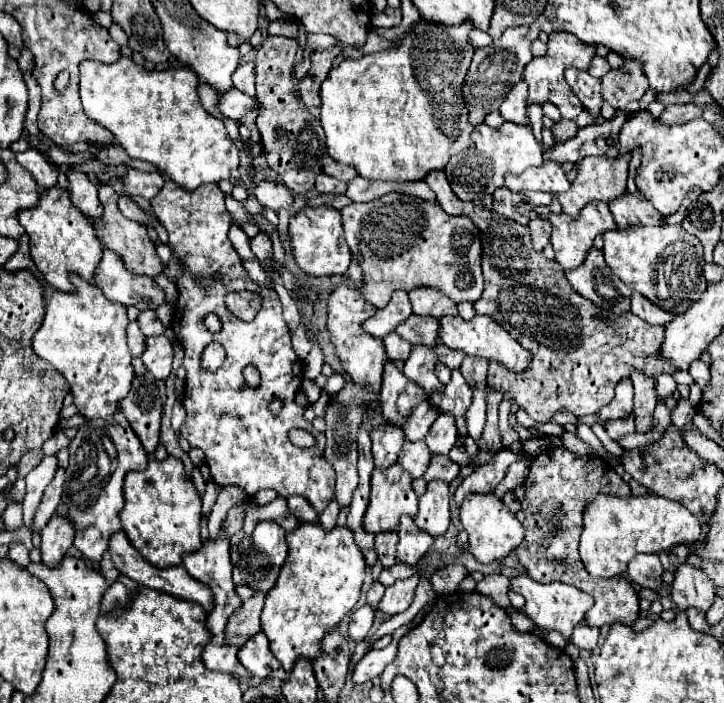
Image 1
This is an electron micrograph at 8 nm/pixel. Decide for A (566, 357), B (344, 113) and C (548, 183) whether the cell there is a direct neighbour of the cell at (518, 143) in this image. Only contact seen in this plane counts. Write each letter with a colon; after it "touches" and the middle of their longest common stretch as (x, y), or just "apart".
A: touches (456, 194)
B: touches (463, 149)
C: touches (520, 173)

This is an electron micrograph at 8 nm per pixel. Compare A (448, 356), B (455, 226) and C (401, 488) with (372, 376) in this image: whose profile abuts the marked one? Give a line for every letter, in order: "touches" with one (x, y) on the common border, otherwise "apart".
A: apart
B: touches (368, 300)
C: apart

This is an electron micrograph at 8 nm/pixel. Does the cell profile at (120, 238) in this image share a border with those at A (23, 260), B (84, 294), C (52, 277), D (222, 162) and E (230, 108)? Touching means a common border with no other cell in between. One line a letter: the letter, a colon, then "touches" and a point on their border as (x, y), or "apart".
A: apart
B: apart
C: touches (97, 236)
D: apart
E: apart

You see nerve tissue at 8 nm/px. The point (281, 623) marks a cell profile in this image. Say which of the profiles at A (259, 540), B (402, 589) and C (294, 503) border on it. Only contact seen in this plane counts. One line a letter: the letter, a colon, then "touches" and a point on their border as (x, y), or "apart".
A: touches (283, 563)
B: apart
C: touches (308, 521)

